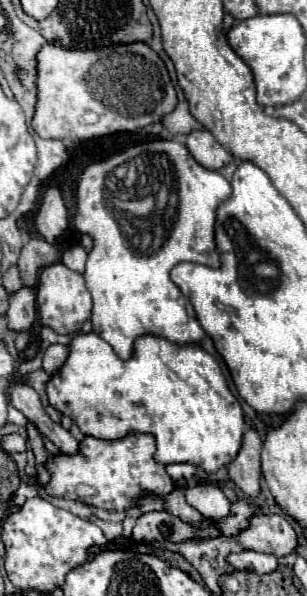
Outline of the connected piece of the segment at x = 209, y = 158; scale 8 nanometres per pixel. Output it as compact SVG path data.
M207 129L191 131L187 135L187 143L185 145L187 145L189 153L193 155L193 159L199 165L203 165L205 169L219 171L229 161L233 161L233 155Z

